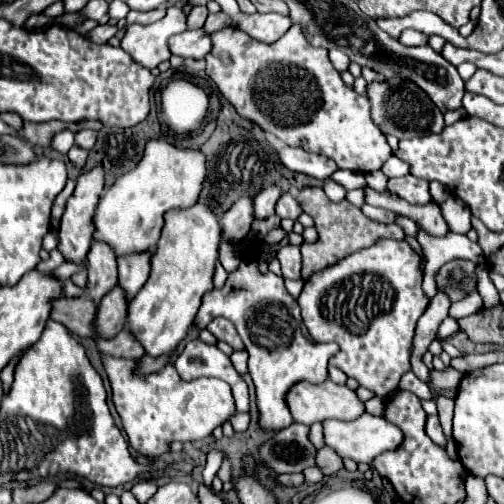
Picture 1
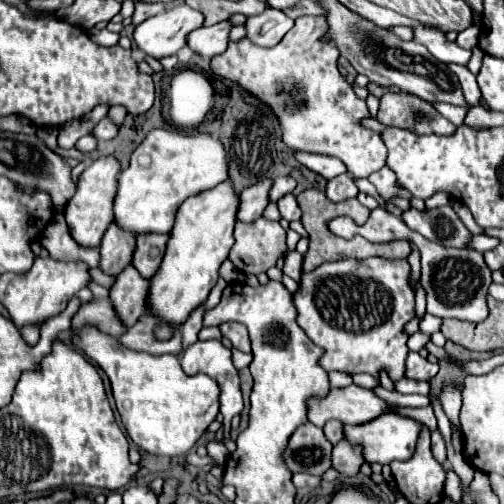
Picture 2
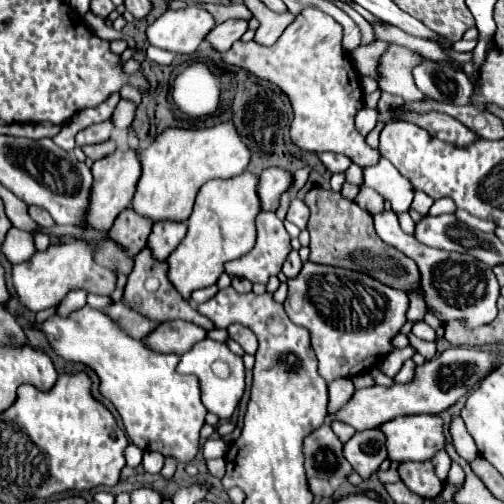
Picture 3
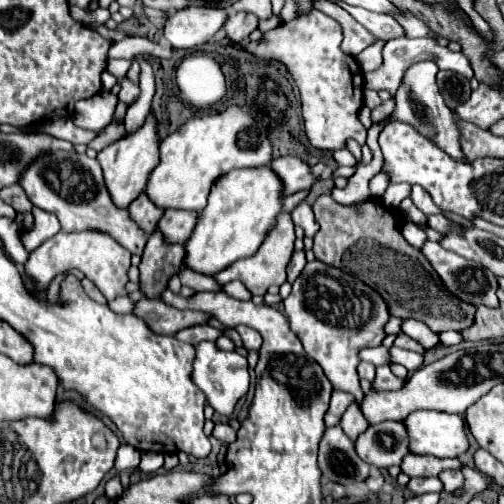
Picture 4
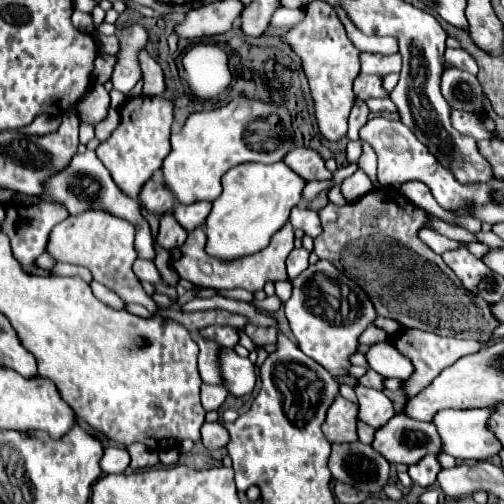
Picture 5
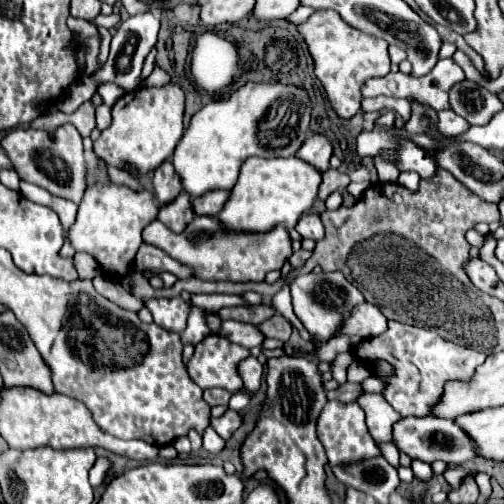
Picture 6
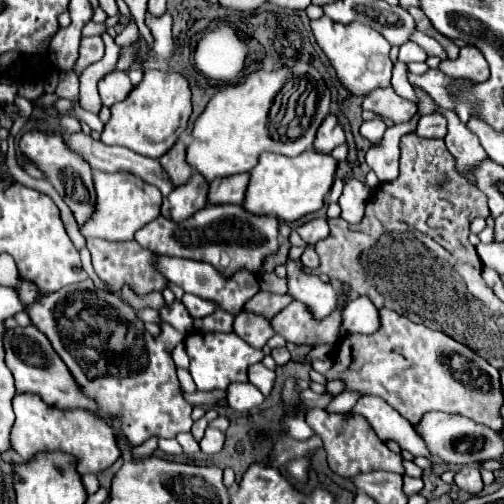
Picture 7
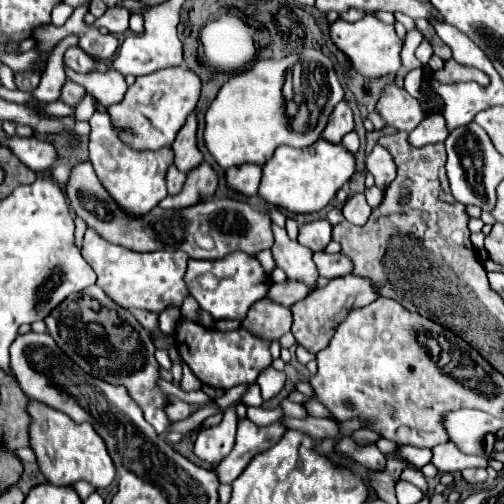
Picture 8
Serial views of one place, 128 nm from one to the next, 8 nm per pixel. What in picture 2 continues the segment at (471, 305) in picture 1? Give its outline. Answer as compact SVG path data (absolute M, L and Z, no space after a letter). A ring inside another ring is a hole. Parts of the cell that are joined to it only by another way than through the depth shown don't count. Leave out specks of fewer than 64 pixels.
M426 314L426 316L422 318L422 322L420 322L420 330L422 330L422 332L426 332L426 334L434 334L434 332L438 332L440 324L442 324L442 320L440 320L438 316Z

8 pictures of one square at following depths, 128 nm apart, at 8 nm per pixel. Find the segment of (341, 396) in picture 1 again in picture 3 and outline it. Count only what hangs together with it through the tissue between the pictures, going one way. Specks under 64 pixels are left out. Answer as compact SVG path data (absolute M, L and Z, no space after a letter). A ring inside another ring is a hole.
M454 346L442 352L438 358L426 360L422 366L416 368L416 378L410 384L394 384L390 388L384 386L370 386L360 388L352 394L352 400L336 412L336 416L328 416L330 422L340 420L356 430L368 430L378 428L380 424L398 418L398 416L410 416L410 414L438 414L452 406L460 396L466 396L472 392L482 378L488 376L490 366L494 362L494 352L480 350L480 348L464 348Z

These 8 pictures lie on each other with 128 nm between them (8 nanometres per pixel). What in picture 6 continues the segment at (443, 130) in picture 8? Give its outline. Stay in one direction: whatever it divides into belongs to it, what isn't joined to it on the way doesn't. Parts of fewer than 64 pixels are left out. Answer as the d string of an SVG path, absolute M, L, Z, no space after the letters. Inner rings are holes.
M444 110L444 112L440 112L438 128L440 128L440 132L442 132L442 134L460 136L460 134L464 134L464 132L470 128L470 124L468 124L464 118L456 116L452 110Z

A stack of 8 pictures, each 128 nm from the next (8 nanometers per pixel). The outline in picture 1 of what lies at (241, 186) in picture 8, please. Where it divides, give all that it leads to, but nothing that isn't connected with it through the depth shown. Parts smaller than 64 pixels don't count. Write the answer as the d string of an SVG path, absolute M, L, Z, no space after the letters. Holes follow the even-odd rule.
M150 252L118 258L118 284L120 288L124 288L124 296L128 302L144 286L148 274L150 274Z

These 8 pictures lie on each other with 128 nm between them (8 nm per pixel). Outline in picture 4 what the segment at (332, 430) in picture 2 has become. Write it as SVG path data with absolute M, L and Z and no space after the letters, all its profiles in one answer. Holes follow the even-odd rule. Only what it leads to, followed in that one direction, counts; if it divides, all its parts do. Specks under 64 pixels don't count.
M352 404L352 406L346 410L346 414L344 414L342 420L340 420L340 428L342 428L344 434L348 434L348 438L352 438L352 440L356 440L358 434L362 434L362 432L368 428L368 422L364 420L358 404Z

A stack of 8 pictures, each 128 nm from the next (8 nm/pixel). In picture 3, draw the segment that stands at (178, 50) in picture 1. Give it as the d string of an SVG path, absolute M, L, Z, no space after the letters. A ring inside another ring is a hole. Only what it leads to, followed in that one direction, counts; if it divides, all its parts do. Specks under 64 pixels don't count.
M226 20L222 24L216 24L212 32L208 32L206 42L216 50L216 52L226 52L240 36L246 32L248 22L246 20Z

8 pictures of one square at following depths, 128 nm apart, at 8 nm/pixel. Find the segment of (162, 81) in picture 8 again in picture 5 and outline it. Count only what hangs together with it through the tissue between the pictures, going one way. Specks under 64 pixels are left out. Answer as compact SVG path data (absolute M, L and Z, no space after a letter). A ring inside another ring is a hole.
M138 96L124 100L120 106L120 126L112 136L96 148L96 156L112 174L116 186L134 200L146 180L162 166L162 160L170 152L170 126L172 126L172 102L160 96Z

